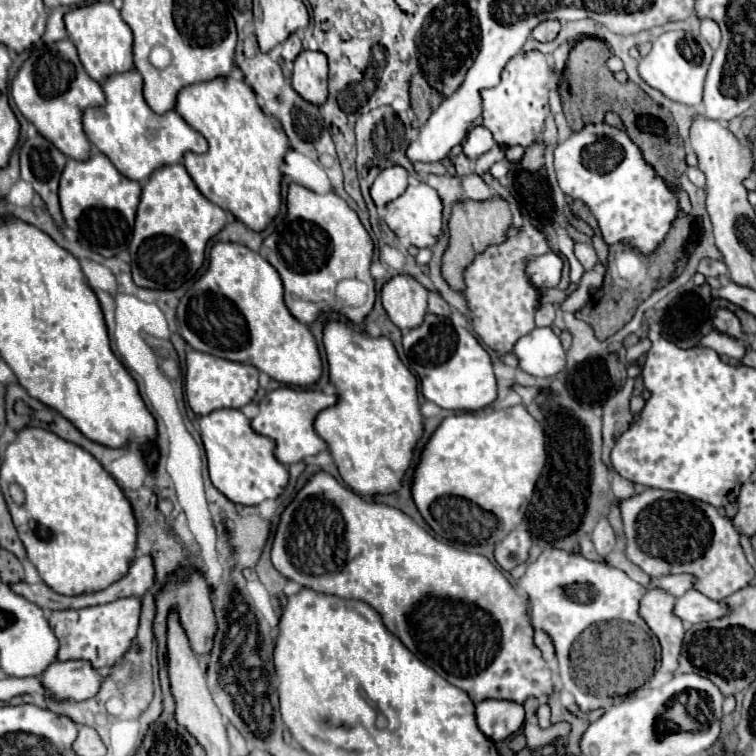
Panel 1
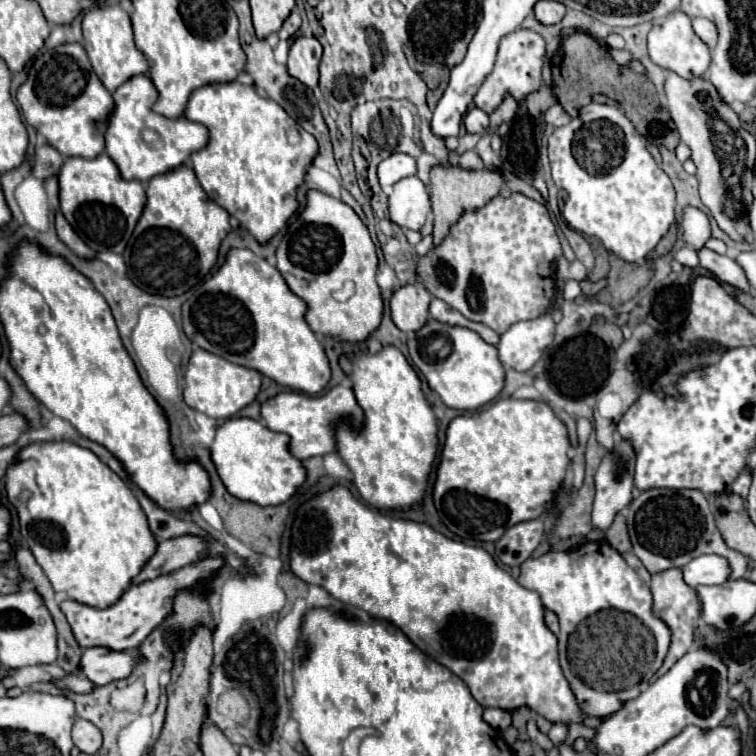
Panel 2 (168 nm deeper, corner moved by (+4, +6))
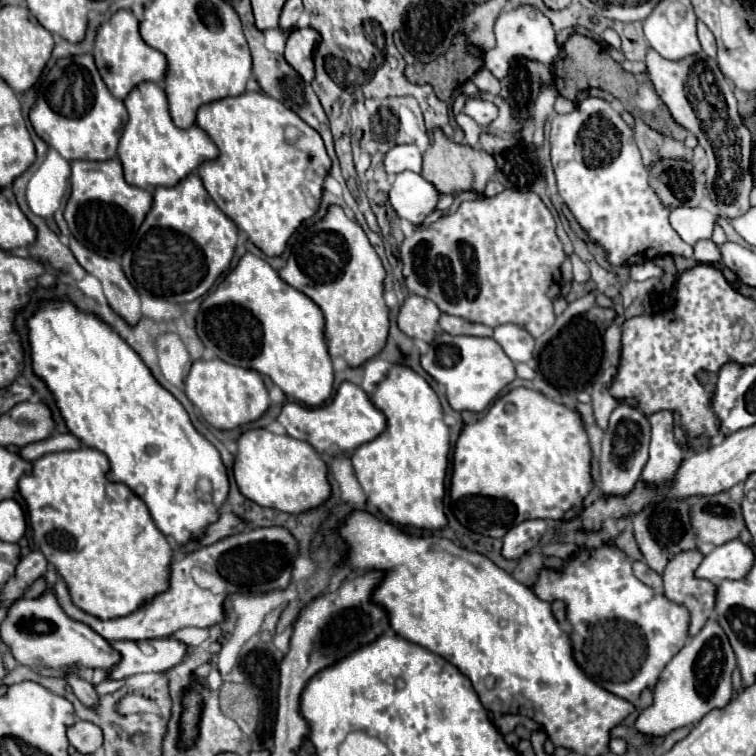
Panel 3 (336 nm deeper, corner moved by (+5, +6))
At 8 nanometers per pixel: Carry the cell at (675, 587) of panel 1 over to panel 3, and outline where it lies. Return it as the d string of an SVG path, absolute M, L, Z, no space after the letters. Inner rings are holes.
M733 539L725 545L713 547L701 561L695 575L699 579L723 581L723 579L743 579L755 565L755 553L741 539Z

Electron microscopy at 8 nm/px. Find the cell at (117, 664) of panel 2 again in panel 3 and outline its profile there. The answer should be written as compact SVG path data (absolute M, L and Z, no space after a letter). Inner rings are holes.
M145 639L115 641L113 647L123 655L121 663L111 669L111 679L125 679L137 673L159 673L179 665L187 653L187 645L177 639Z

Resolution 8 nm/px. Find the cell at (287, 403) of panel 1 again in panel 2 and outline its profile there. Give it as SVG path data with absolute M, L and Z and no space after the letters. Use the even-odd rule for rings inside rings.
M336 385L328 393L316 395L316 397L296 393L296 391L282 391L262 403L260 415L262 415L262 421L266 423L268 429L278 431L278 433L286 433L290 437L288 449L300 461L336 451L336 441L334 441L334 433L332 433L330 423L336 421L338 417L348 415L348 417L352 417L354 423L362 421L362 411L356 403L352 389L342 387L342 385Z

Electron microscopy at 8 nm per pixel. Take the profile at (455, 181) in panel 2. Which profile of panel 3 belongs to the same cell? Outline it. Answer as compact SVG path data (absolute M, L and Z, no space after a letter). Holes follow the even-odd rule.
M435 127L431 131L431 145L423 155L423 177L429 179L437 191L441 193L453 193L453 191L467 191L467 189L475 189L475 191L483 191L487 179L495 173L495 161L489 153L481 151L481 149L473 149L469 145L461 145L455 143L453 139L449 139L439 127Z

